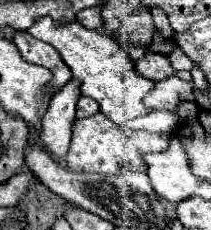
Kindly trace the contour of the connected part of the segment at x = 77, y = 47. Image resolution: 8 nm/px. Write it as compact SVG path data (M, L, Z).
M41 16L33 22L33 26L27 30L31 36L51 44L61 60L71 68L75 80L81 82L79 92L81 96L89 96L97 100L101 112L111 118L117 124L125 124L137 116L147 114L147 108L143 104L143 96L153 88L153 82L147 78L141 78L135 72L135 66L127 52L113 42L109 36L103 36L97 30L89 30L77 20L71 22L55 22L51 16Z

